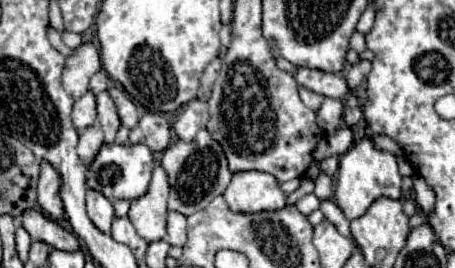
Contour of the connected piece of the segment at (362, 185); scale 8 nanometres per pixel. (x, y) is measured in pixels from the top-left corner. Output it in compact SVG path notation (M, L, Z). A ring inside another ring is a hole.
M359 138L353 148L349 148L339 158L337 186L335 186L335 202L343 210L349 220L355 220L367 212L367 208L377 198L401 198L401 174L397 170L395 156L389 152L375 150L371 138Z

